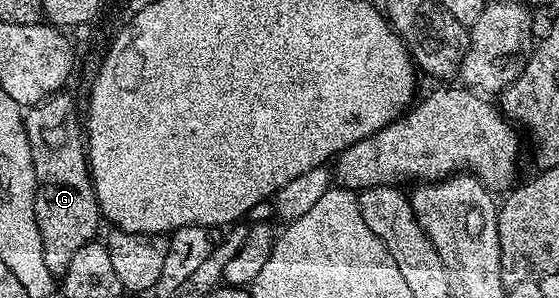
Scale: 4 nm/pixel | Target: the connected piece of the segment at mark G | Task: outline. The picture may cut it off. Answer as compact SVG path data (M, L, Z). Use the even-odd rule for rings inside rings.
M61 92L31 107L25 113L24 127L34 160L34 216L38 220L38 232L42 232L42 256L46 259L48 271L62 276L66 268L70 268L74 252L99 235L96 233L102 223L100 205L92 191L82 114L76 111L76 102L68 92Z

